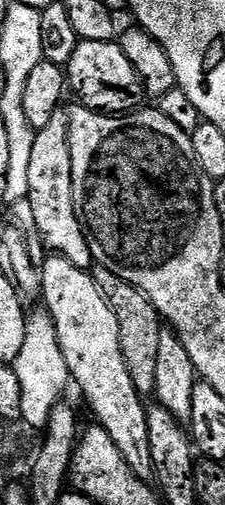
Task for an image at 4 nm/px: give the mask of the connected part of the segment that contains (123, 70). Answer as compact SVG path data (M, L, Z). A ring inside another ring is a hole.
M117 40L104 43L79 41L76 51L72 51L72 59L64 67L64 72L69 92L74 92L85 108L94 109L97 113L133 113L143 104L144 94L140 79L136 71L132 71L132 63L128 63Z

